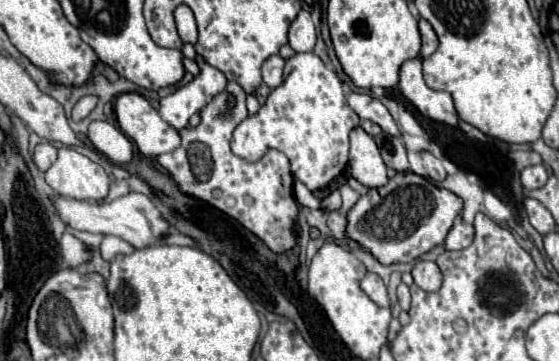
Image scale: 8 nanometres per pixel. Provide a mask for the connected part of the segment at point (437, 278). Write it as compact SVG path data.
M418 261L412 269L412 277L424 291L438 291L442 285L442 273L434 261Z

